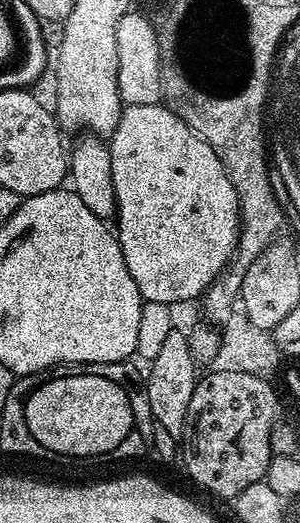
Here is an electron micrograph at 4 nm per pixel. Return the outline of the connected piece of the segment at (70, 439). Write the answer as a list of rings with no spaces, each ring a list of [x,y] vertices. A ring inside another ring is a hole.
[[[86,373],[80,375],[61,375],[58,379],[38,382],[28,394],[25,402],[27,428],[35,440],[54,455],[74,455],[77,459],[89,459],[92,455],[112,456],[114,449],[134,430],[133,403],[120,382],[108,380]]]

